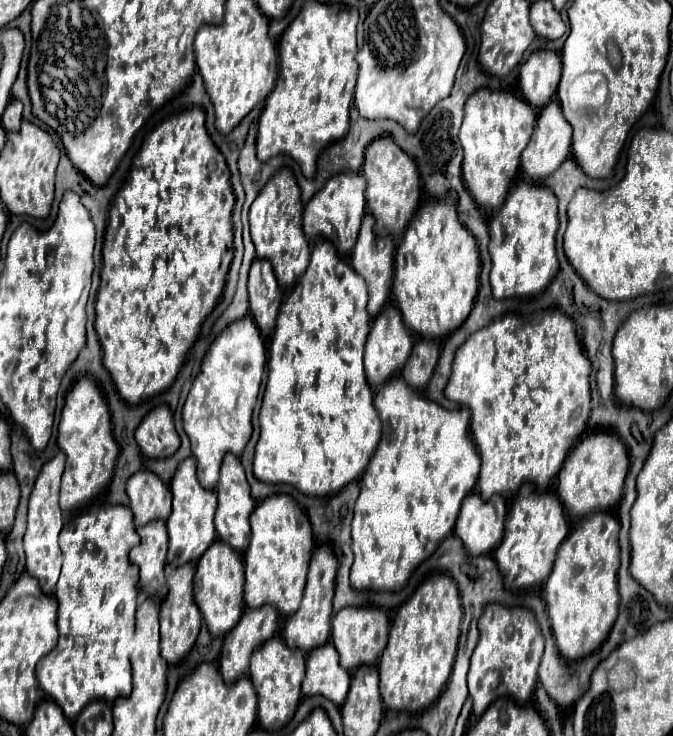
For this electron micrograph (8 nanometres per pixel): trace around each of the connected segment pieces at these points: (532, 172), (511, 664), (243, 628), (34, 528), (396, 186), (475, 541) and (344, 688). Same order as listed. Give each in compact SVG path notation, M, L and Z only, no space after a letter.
M553 98L541 112L535 124L535 132L527 144L527 148L521 154L521 172L529 180L545 180L551 172L559 168L559 164L571 154L571 128L569 122L563 116L563 110L559 102Z
M487 604L479 618L479 642L471 656L469 668L469 696L473 698L473 712L481 716L487 706L499 696L511 696L525 704L537 686L537 668L543 656L543 634L535 614L523 606Z
M273 604L245 608L237 626L225 636L223 650L219 656L219 670L227 684L247 674L251 652L265 640L273 638L277 626L279 612Z
M59 450L53 460L49 460L35 480L35 488L29 498L29 516L27 516L27 532L23 538L25 554L27 554L27 572L39 580L41 590L45 594L55 592L55 584L61 570L61 548L59 548L59 532L63 528L63 512L59 508L59 482L65 468L65 454Z
M391 136L373 140L365 150L363 176L367 180L367 210L375 216L377 228L389 234L401 234L419 206L419 172L409 154L405 154Z
M471 492L461 504L455 534L471 556L493 552L501 542L505 516L507 504L501 496L493 496L493 500L485 502L477 492Z
M329 642L321 648L313 648L307 654L307 672L303 678L303 694L315 696L321 694L333 704L341 706L349 692L349 672L339 664L335 646Z

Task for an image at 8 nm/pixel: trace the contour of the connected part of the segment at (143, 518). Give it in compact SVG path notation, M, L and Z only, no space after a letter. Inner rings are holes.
M139 470L127 480L127 496L135 526L145 526L157 518L167 520L171 512L171 490L151 470Z

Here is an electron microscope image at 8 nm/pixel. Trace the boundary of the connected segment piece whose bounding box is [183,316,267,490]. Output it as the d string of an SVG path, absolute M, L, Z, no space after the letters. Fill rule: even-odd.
M251 316L231 322L209 346L203 356L201 370L191 386L183 408L183 428L191 440L193 456L197 458L199 482L213 490L219 480L219 466L227 452L241 456L251 438L251 416L257 402L263 370L267 362L261 330Z

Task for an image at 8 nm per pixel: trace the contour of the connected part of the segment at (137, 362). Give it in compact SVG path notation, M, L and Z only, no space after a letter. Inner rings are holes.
M193 106L193 108L187 108L179 114L175 114L175 116L169 116L143 140L143 146L131 164L131 172L129 172L123 188L115 194L115 198L109 206L107 230L103 236L101 284L99 284L99 292L97 292L97 300L95 300L95 332L97 332L97 338L103 348L103 364L111 372L121 398L125 402L129 402L131 406L135 406L137 402L141 402L149 396L165 392L165 390L169 390L169 386L173 386L177 372L183 364L183 358L199 334L201 322L207 318L207 314L219 302L223 286L225 286L225 278L229 272L229 264L233 260L233 224L231 224L233 204L235 204L235 196L233 196L233 188L229 182L229 168L225 164L223 154L217 150L217 146L213 144L213 140L209 138L207 130L205 130L205 112L201 106Z

